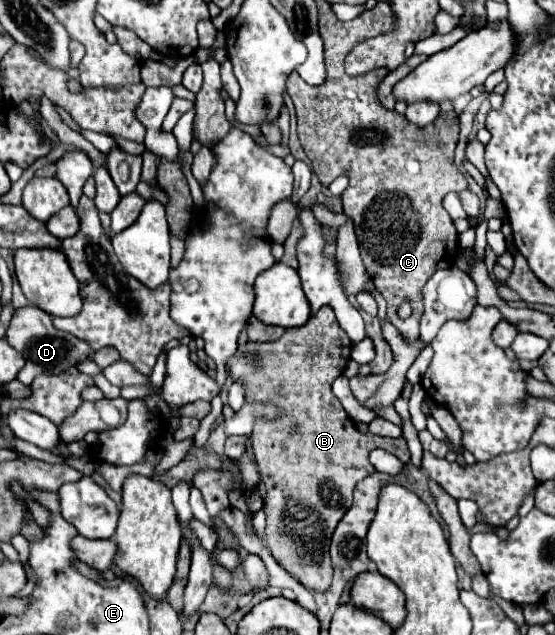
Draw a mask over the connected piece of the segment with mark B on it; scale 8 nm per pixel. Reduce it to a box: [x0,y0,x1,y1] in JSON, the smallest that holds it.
[225,306,411,592]

